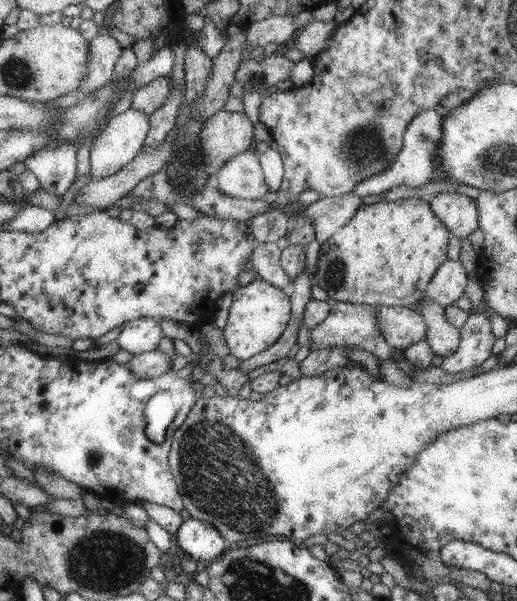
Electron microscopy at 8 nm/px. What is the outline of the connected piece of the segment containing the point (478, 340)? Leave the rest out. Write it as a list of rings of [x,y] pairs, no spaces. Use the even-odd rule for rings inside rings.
[[[470,312],[466,323],[459,329],[458,349],[444,357],[439,368],[447,374],[472,370],[492,355],[491,348],[495,340],[488,316]]]

